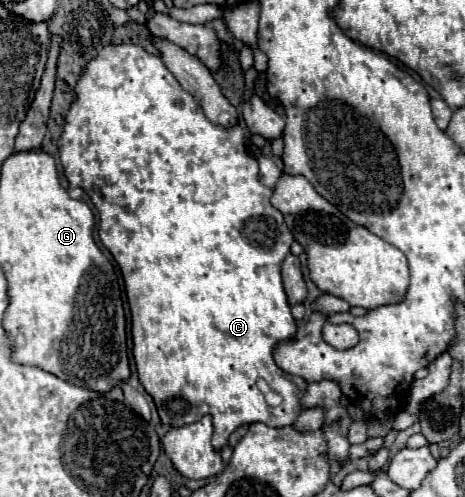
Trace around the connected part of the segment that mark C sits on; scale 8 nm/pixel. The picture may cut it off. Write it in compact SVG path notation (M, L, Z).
M108 44L104 46L96 58L92 58L80 72L80 78L74 86L76 98L70 104L66 114L66 124L62 136L58 140L60 162L64 166L64 174L70 182L70 188L82 188L100 216L100 240L110 250L114 260L120 266L124 284L126 284L126 298L132 316L132 354L138 370L138 380L144 390L152 396L160 420L168 426L186 426L200 420L204 414L210 414L214 420L214 446L222 448L228 436L242 424L264 422L268 426L286 426L292 424L300 408L300 398L306 390L306 382L298 376L284 374L272 358L272 348L278 340L292 338L296 332L296 320L290 314L290 306L282 288L280 278L280 264L290 252L290 244L294 242L288 226L284 224L282 214L270 206L272 190L266 188L258 180L258 162L254 156L246 152L246 138L240 124L232 128L224 128L220 124L212 124L206 114L202 112L200 104L194 100L192 94L180 88L176 78L168 72L164 62L146 52L138 44Z

